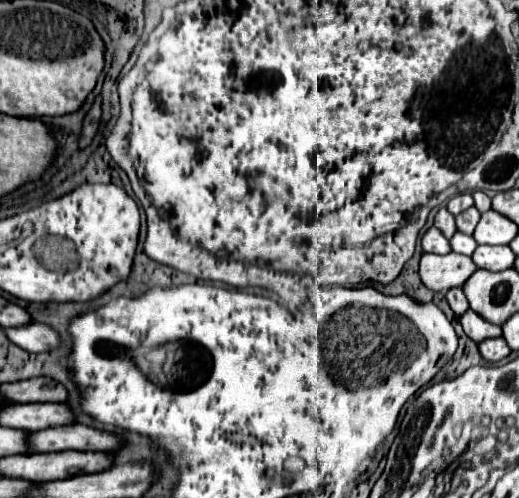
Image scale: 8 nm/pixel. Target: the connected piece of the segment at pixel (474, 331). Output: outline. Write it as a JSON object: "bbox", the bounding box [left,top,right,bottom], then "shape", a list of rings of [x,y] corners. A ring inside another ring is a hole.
{"bbox":[459,309,501,343],"shape":[[[467,309],[461,317],[459,317],[463,331],[467,333],[467,337],[471,337],[475,343],[481,343],[483,339],[489,337],[499,337],[501,335],[501,327],[493,325],[489,321],[485,321],[481,315],[477,315],[473,309]]]}

